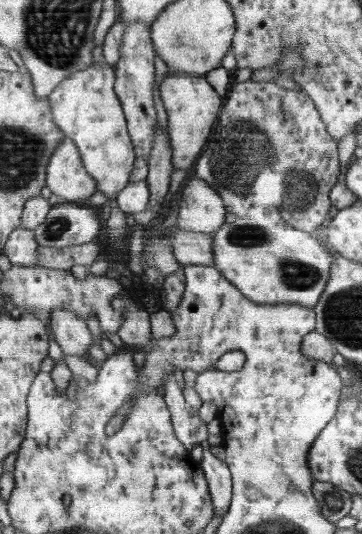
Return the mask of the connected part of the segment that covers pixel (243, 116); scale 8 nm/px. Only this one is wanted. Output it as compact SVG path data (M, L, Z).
M250 79L234 83L225 98L224 106L222 109L222 113L220 114L220 119L218 120L218 124L214 127L214 133L211 135L210 140L206 144L206 147L202 153L202 155L197 160L197 165L195 167L195 176L199 176L201 179L209 182L209 185L223 197L223 200L226 205L226 210L238 216L245 215L245 203L243 203L243 185L245 183L251 183L253 181L253 169L255 169L255 173L257 173L257 169L263 169L263 167L267 167L269 163L273 163L273 161L277 161L275 159L275 149L277 149L277 159L281 161L287 161L287 159L293 159L293 169L297 169L297 171L309 171L309 173L315 173L315 181L325 181L327 183L327 189L321 189L321 191L330 191L335 186L335 179L337 179L337 175L339 175L339 163L337 163L337 141L333 141L330 135L326 133L325 123L321 120L321 115L318 113L317 107L314 105L313 97L309 97L309 95L305 91L296 90L287 90L279 85L273 84L273 82L263 83L262 81L251 81Z

